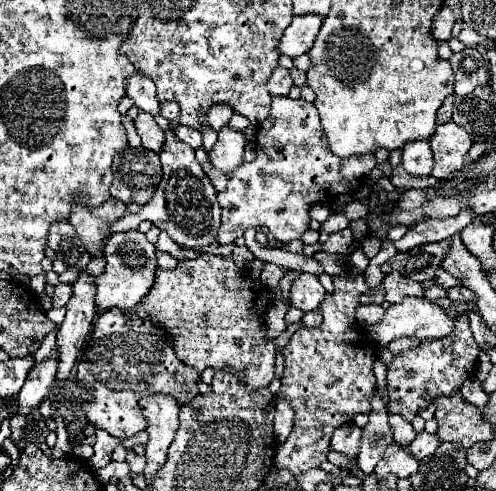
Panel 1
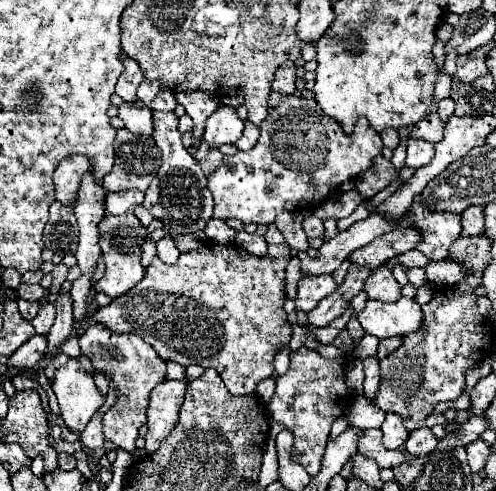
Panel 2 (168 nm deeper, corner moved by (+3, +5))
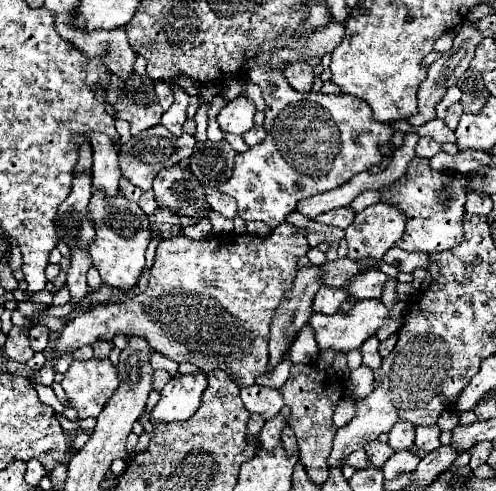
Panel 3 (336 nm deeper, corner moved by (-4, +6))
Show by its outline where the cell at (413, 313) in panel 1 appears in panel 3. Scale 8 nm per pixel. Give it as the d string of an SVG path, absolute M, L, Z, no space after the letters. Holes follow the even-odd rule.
M366 299L366 301L358 301L354 305L354 309L350 311L350 315L344 315L344 313L336 313L336 315L314 313L312 319L310 319L310 327L314 331L314 339L318 343L318 349L320 351L332 349L334 353L348 353L352 349L358 349L366 341L366 337L370 337L372 333L378 331L378 327L388 319L388 315L394 317L394 319L402 319L404 305L406 303L400 301L400 303L396 303L396 307L386 309L380 299Z

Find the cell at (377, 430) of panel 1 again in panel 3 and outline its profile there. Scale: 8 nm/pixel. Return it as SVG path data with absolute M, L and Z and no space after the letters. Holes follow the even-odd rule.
M370 335L370 337L362 343L362 347L360 347L360 353L362 353L362 357L364 357L364 365L368 365L370 369L378 369L378 367L380 367L382 357L378 355L378 345L380 345L378 337L376 337L376 335Z

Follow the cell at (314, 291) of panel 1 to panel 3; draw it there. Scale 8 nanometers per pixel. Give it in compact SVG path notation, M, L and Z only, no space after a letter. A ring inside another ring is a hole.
M320 287L314 299L314 311L324 313L324 315L334 315L338 313L338 307L348 299L348 293L344 289L334 289L334 287Z

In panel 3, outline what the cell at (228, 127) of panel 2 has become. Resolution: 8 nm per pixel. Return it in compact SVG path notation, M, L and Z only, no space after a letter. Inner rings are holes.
M240 95L238 99L228 101L228 105L218 113L218 125L226 133L242 135L254 127L254 123L252 123L254 113L256 113L254 103L248 97Z

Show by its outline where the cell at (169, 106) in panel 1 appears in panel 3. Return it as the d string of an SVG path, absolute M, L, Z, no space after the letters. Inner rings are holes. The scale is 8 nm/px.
M156 81L154 89L156 89L156 95L158 95L158 101L160 101L162 109L166 111L172 105L172 101L174 101L172 99L172 85L168 81Z

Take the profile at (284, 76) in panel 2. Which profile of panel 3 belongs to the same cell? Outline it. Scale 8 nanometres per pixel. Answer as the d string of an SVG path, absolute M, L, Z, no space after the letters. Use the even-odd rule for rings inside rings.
M298 61L286 69L286 79L296 91L310 91L314 83L314 71L306 61Z

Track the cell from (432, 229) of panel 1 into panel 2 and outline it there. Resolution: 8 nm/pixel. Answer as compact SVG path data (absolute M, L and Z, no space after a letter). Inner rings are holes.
M405 228L405 230L393 230L389 234L383 234L381 238L369 242L369 246L363 246L361 250L355 250L349 260L367 266L367 268L379 268L389 258L395 258L399 254L405 254L413 250L421 242L423 234L417 228Z

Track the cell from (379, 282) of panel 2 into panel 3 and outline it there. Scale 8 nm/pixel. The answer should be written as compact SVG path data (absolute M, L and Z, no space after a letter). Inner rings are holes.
M368 269L352 277L352 281L344 287L354 299L380 299L384 291L384 283L388 277L380 269Z

